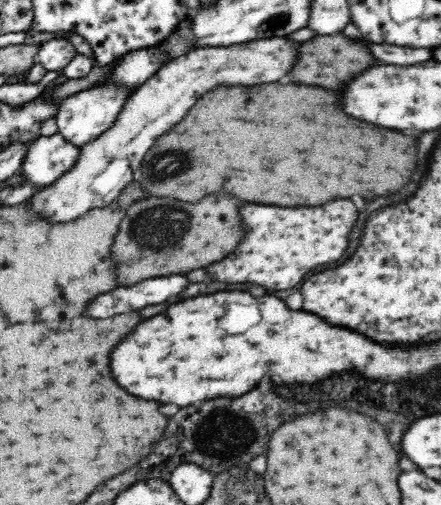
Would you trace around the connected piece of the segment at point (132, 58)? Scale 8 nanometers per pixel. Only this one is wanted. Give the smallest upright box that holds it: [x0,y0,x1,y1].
[107,46,163,87]

